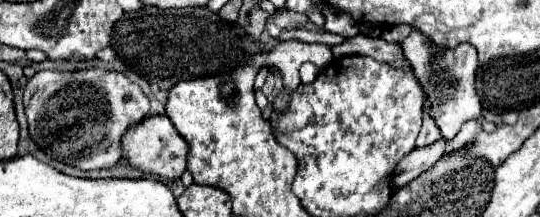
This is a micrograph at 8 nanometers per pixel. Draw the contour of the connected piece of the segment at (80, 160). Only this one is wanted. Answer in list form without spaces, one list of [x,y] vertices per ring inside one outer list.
[[[109,69],[39,71],[27,85],[23,105],[29,135],[53,159],[79,169],[105,169],[121,161],[121,137],[149,113],[149,99],[123,73]]]

